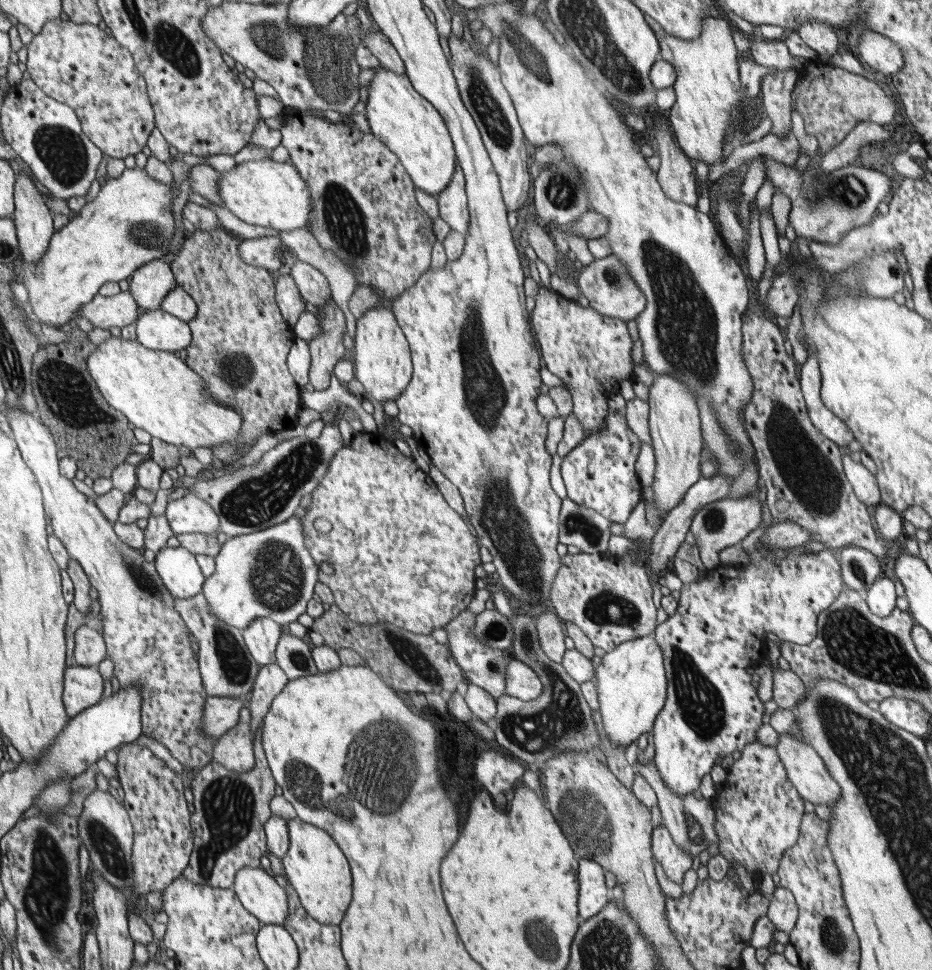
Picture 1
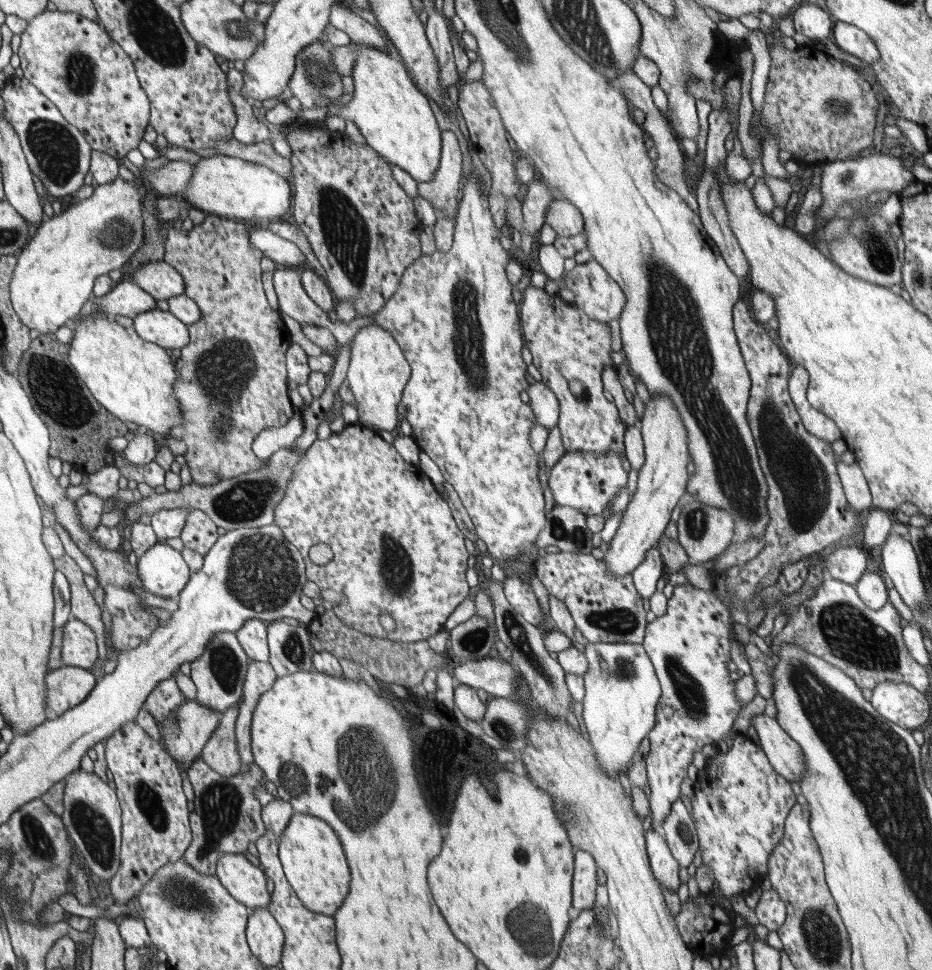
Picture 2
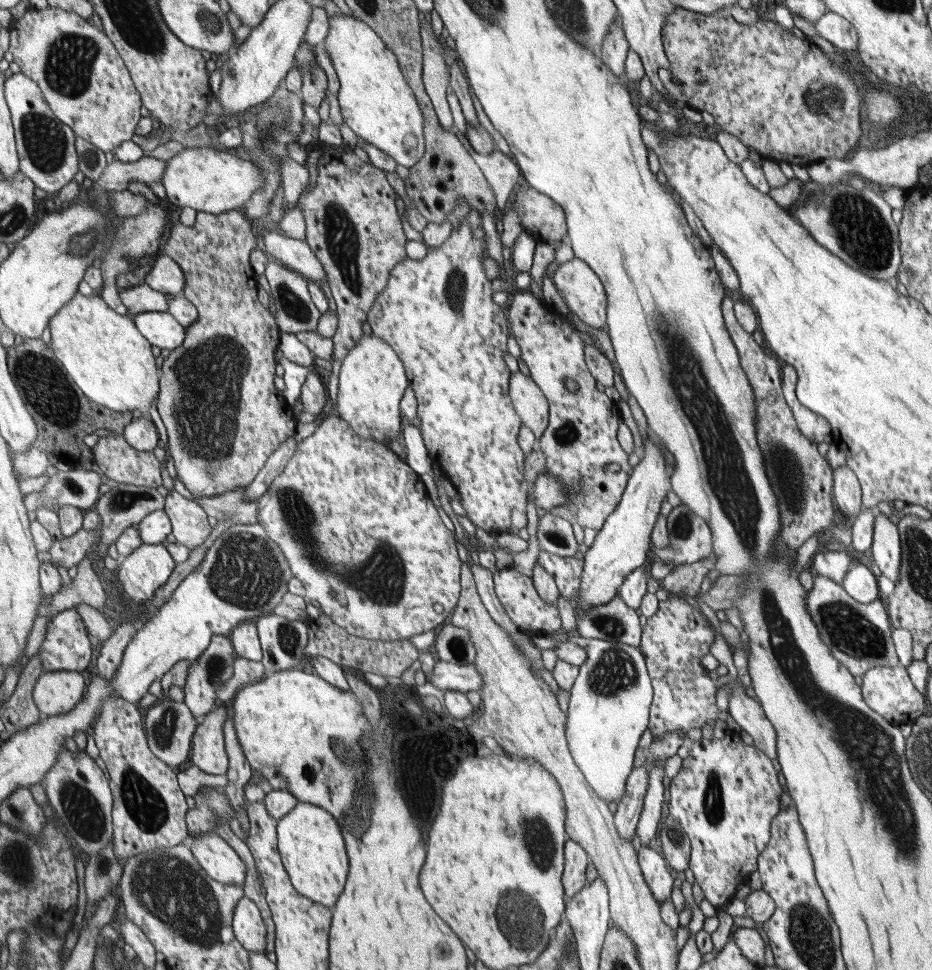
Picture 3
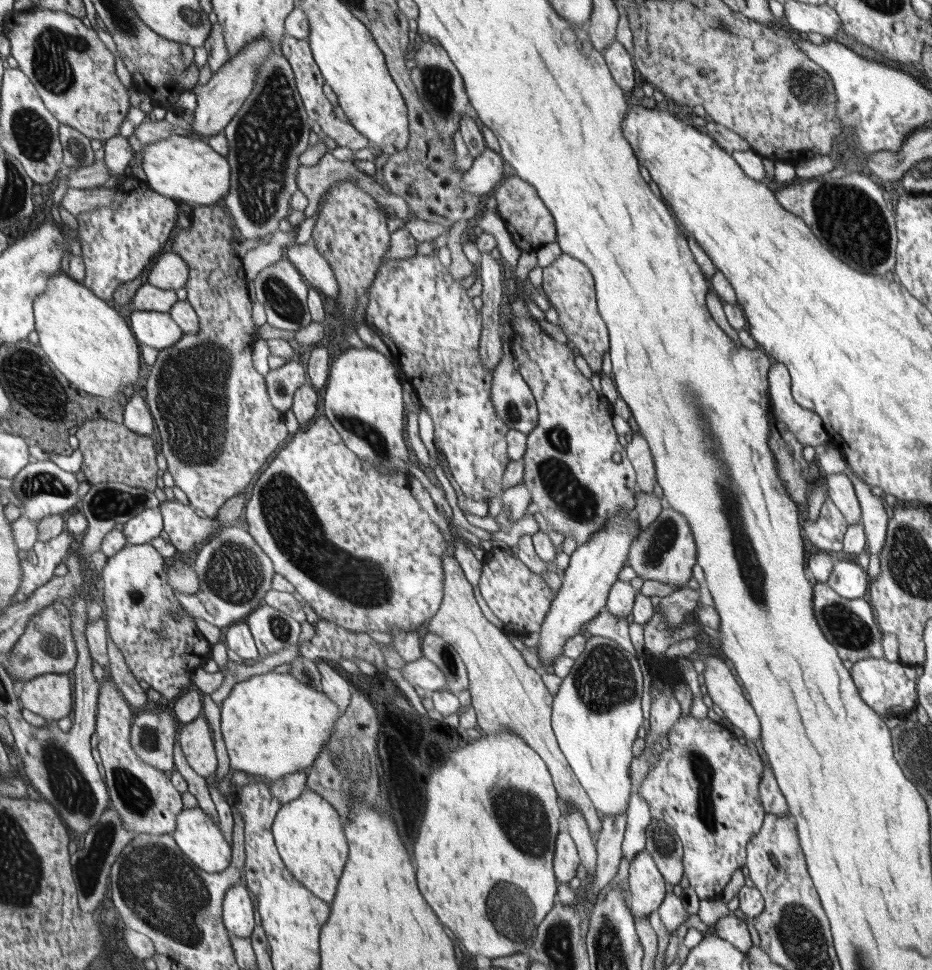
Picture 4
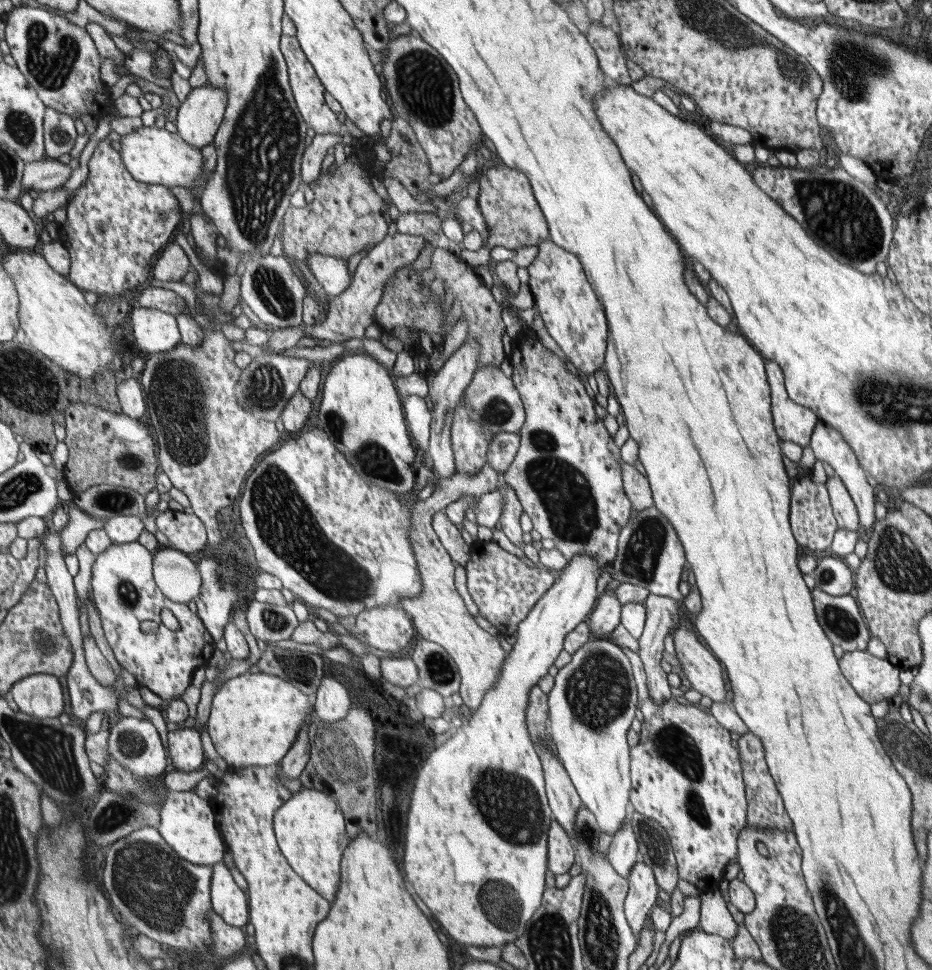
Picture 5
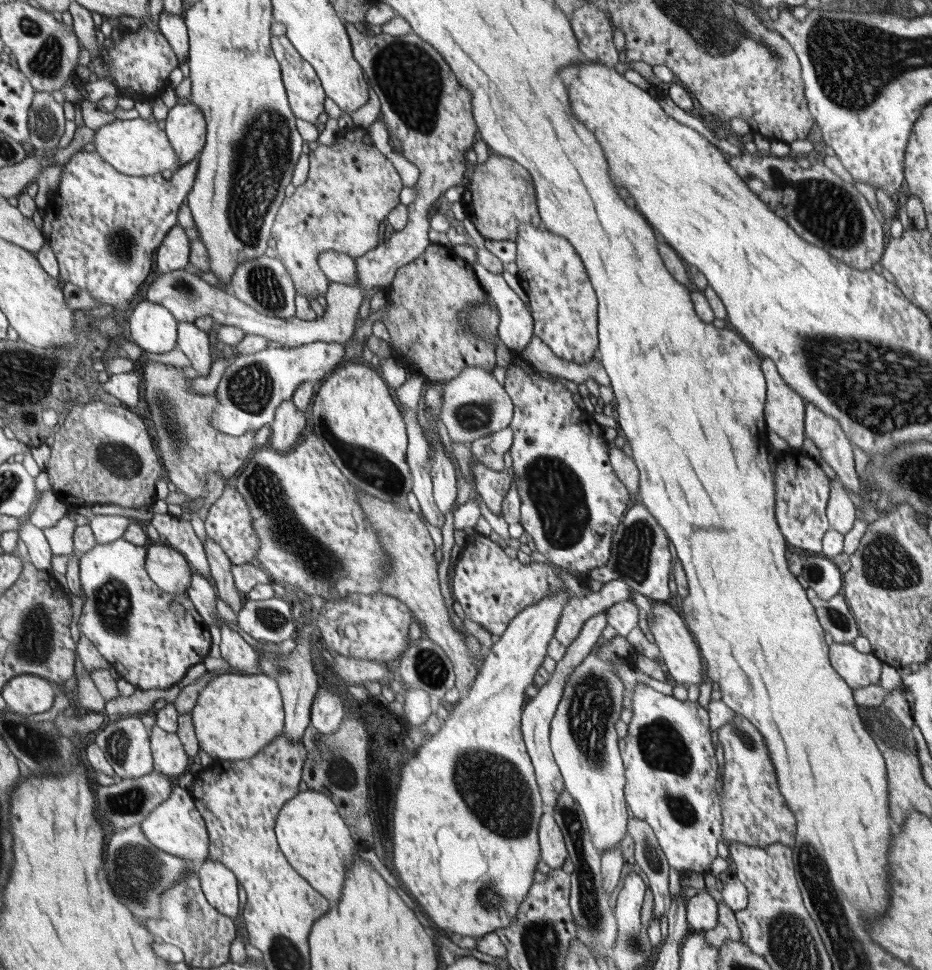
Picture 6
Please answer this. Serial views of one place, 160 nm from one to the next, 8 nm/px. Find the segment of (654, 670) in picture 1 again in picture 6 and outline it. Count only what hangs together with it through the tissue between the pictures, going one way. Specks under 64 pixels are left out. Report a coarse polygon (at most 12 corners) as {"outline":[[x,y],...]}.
{"outline":[[602,642],[566,680],[550,729],[565,790],[604,852],[627,834],[616,671]]}

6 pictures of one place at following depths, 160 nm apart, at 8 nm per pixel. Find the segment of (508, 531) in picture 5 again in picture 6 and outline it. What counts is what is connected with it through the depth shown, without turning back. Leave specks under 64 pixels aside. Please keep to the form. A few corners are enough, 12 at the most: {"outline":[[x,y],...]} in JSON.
{"outline":[[509,451],[502,471],[490,470],[475,460],[470,466],[476,478],[473,490],[488,510],[502,514],[508,496]]}

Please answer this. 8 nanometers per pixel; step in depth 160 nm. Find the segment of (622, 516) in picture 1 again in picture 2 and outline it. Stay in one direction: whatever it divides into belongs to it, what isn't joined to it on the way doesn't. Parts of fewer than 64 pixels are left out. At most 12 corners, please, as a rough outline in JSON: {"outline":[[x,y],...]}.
{"outline":[[566,452],[555,504],[602,515],[628,484],[625,453]]}

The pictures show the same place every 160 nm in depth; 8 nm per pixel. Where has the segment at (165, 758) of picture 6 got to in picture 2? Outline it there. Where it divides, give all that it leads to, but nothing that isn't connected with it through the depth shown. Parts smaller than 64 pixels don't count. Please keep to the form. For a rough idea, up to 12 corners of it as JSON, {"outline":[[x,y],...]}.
{"outline":[[237,706],[222,713],[199,756],[234,777],[244,768],[234,735]]}

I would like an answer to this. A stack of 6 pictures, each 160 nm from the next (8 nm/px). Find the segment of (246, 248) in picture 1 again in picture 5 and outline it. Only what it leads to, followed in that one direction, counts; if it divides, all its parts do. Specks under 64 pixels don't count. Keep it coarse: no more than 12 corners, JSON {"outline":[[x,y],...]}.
{"outline":[[312,253],[307,266],[328,297],[348,289],[346,259]]}

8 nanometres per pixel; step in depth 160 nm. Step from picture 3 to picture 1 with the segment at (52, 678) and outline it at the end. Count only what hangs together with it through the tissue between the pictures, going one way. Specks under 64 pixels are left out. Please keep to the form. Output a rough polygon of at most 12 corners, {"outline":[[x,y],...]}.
{"outline":[[67,667],[63,702],[71,718],[98,704],[104,692],[93,667]]}

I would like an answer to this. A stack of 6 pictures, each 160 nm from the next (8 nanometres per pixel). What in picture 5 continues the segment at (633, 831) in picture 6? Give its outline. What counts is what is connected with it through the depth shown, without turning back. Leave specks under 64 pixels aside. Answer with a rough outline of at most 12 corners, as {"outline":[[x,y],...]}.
{"outline":[[633,809],[628,819],[642,862],[672,894],[679,874],[669,834]]}

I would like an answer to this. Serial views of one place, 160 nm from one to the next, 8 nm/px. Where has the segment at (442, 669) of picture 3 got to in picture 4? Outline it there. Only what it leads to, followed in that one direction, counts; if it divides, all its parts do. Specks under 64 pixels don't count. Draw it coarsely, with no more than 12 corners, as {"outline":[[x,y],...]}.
{"outline":[[428,658],[407,662],[400,674],[415,688],[446,689]]}

